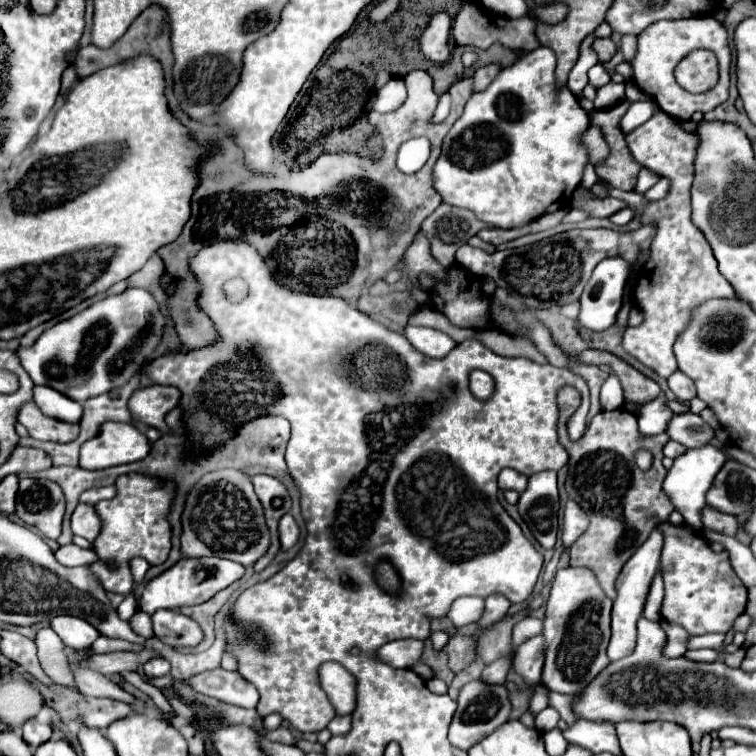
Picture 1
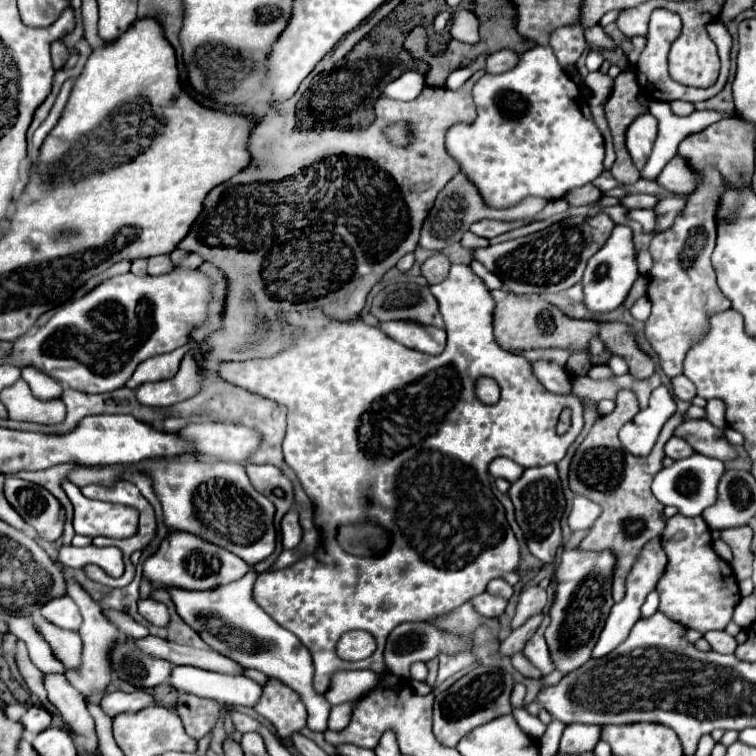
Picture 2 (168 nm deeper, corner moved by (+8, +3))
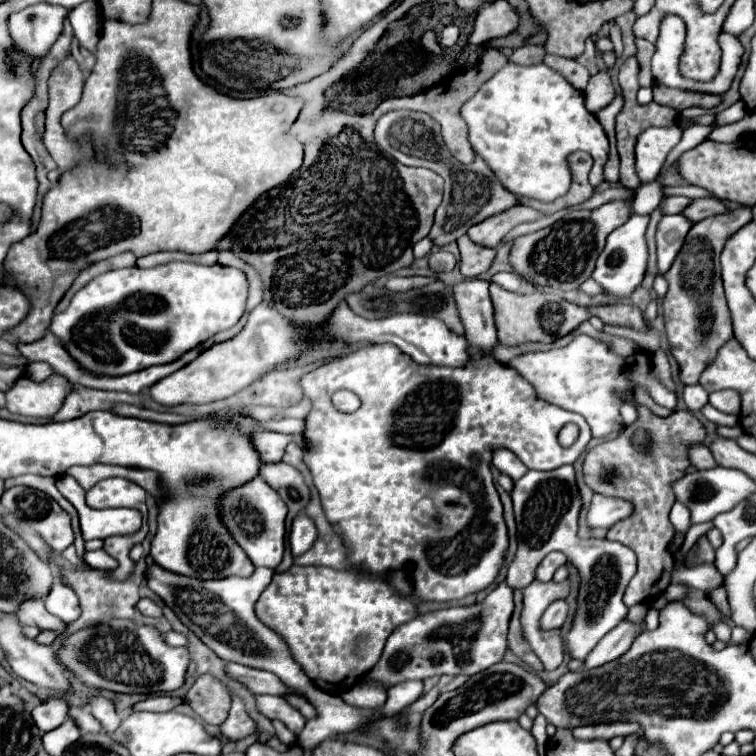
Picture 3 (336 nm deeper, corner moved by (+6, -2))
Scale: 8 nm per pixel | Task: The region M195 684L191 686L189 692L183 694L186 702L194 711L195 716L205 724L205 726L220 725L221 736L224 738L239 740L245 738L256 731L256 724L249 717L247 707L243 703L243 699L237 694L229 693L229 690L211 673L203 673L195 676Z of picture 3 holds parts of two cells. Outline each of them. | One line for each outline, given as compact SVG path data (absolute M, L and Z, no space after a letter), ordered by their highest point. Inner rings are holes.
M211 673L195 676L195 684L183 694L195 716L205 726L223 725L229 717L232 696L229 690Z
M232 694L232 706L229 711L229 717L223 725L220 725L221 736L224 738L239 740L245 738L256 731L256 724L249 717L247 707L243 703L243 699L237 694Z

